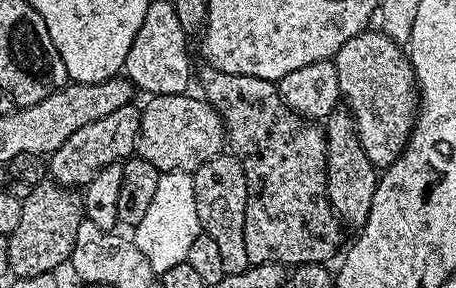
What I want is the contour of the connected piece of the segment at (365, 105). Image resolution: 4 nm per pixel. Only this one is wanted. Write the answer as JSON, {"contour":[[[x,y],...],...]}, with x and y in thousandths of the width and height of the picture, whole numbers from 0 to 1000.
{"contour":[[[805,97],[739,174],[728,212],[746,271],[748,351],[776,410],[807,556],[816,556],[822,583],[857,576],[890,517],[921,365],[897,198],[849,118],[827,97]]]}

